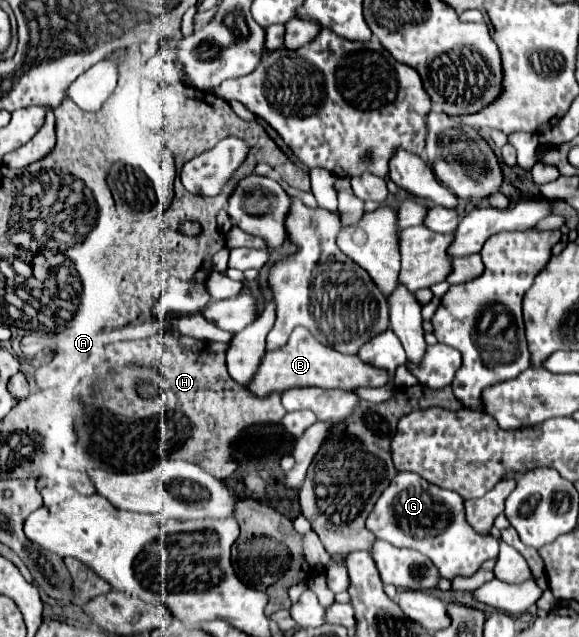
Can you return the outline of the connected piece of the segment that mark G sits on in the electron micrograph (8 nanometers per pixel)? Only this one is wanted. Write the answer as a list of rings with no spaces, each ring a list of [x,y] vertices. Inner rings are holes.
[[[400,472],[382,492],[374,510],[366,520],[366,528],[380,540],[396,548],[412,548],[432,560],[438,572],[452,580],[456,574],[470,576],[478,572],[480,564],[498,556],[498,540],[474,532],[464,518],[464,500],[440,486],[426,482],[414,472]]]

